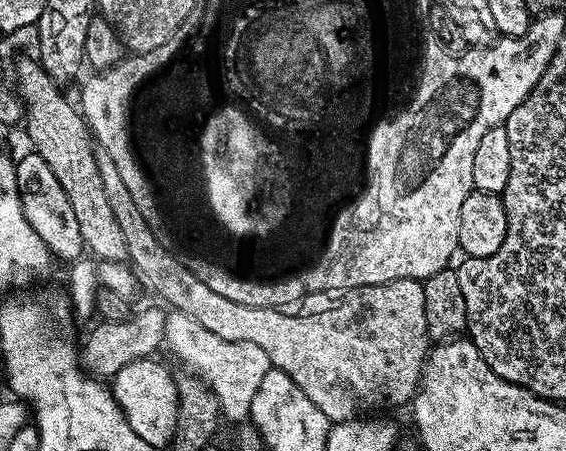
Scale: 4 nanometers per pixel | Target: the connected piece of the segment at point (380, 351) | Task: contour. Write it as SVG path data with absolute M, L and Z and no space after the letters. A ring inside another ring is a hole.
M104 152L98 153L99 176L103 176L103 192L107 192L107 200L111 203L111 213L123 231L123 240L127 240L129 266L136 271L140 281L149 285L169 308L183 312L183 316L191 316L207 332L220 336L222 340L235 340L247 344L259 344L263 352L267 352L269 365L274 370L287 372L299 388L303 388L303 396L327 416L330 423L346 422L352 418L372 415L374 412L389 412L396 406L412 403L413 395L421 385L421 373L425 371L425 359L431 349L431 339L427 332L427 308L423 300L423 285L416 278L396 278L383 284L360 286L354 290L344 291L334 306L326 310L317 310L314 314L288 314L290 311L276 306L252 306L251 304L235 304L235 300L227 300L227 296L219 296L195 272L188 270L178 258L157 239L157 233L149 227L143 212L139 212L139 204L135 204L131 192L127 192L127 184L123 184L123 176L119 176L119 168L115 168L115 160Z

